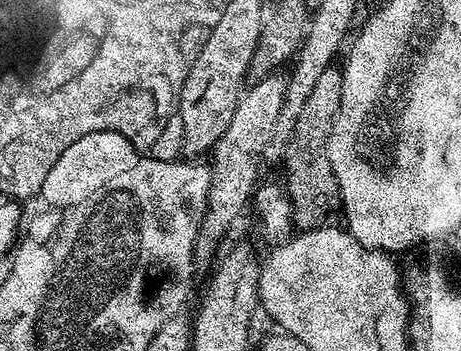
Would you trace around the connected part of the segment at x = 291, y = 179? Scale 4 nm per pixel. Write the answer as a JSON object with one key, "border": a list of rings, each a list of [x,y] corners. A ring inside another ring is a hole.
{"border":[[[331,67],[320,75],[316,87],[300,107],[300,119],[296,119],[296,131],[286,148],[286,181],[284,188],[290,197],[290,206],[294,209],[294,224],[299,230],[321,229],[327,224],[333,209],[339,208],[342,196],[332,171],[328,155],[328,139],[334,126],[336,115],[340,111],[340,95],[344,91],[342,70]]]}

